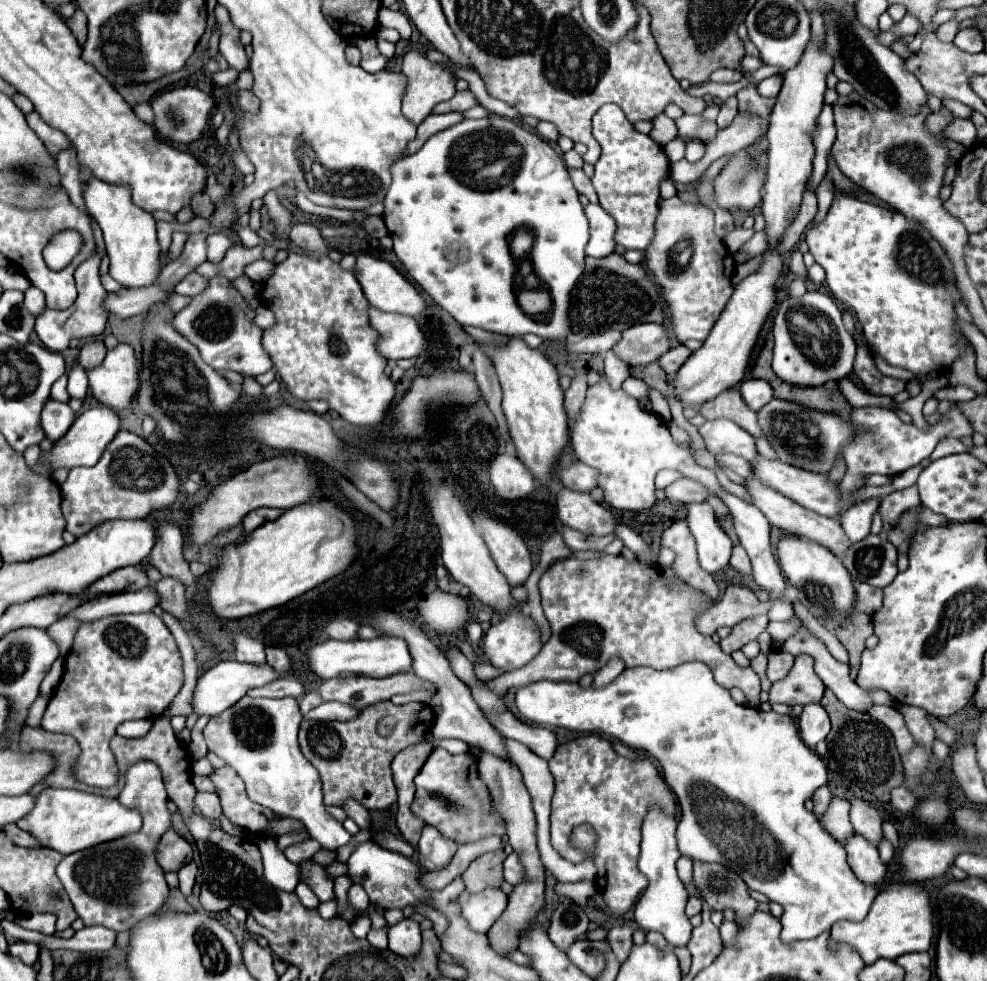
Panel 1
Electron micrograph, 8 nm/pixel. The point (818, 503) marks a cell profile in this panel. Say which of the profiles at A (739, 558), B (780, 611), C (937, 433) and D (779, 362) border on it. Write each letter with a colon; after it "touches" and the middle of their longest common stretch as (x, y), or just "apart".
A: apart
B: apart
C: touches (840, 491)
D: apart

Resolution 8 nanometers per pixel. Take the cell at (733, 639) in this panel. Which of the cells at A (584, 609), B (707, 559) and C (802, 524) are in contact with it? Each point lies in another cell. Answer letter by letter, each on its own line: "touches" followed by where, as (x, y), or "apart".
A: touches (723, 651)
B: apart
C: apart

